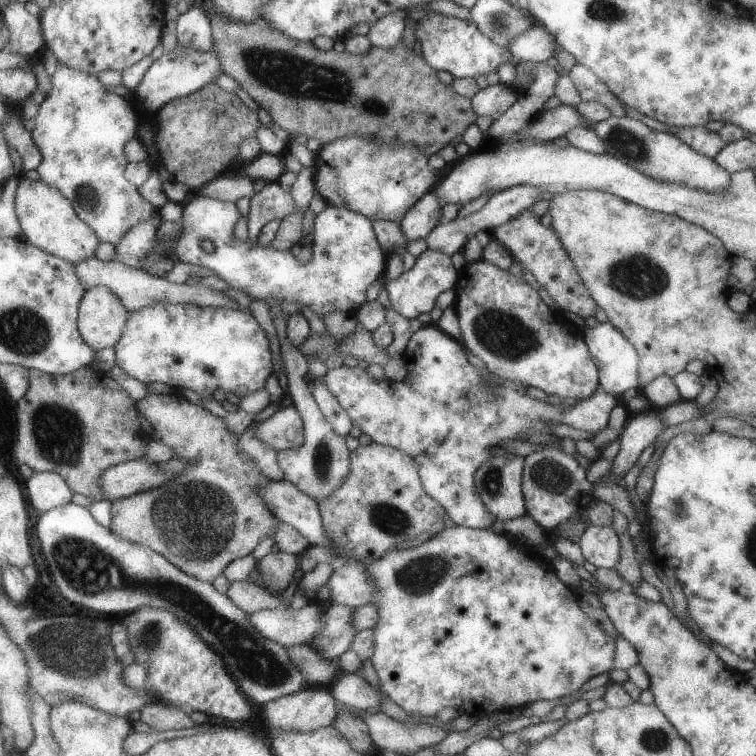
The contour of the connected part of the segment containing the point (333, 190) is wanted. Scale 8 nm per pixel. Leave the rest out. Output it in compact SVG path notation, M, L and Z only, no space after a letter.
M349 136L337 138L321 147L314 156L315 168L313 187L315 195L319 196L326 206L335 206L351 210L371 220L400 222L403 214L421 199L438 182L443 171L434 170L427 164L428 156L419 152L413 144L395 144L383 146L375 144L375 139Z

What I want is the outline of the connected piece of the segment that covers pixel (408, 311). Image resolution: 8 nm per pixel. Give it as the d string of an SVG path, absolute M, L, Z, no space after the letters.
M427 248L421 252L411 270L403 272L395 280L381 280L383 288L387 291L390 308L407 319L413 319L421 313L430 312L435 307L435 298L445 290L454 289L459 273L451 264L449 257L441 252Z

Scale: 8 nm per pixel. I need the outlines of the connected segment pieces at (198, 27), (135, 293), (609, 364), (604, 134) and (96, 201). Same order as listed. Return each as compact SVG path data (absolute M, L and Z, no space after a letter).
M192 6L187 12L179 14L175 32L177 43L181 47L201 52L213 50L209 18L197 6Z
M91 257L83 262L77 262L73 264L73 274L79 278L81 282L82 291L88 289L103 286L109 288L110 292L113 292L125 310L128 313L135 312L135 310L141 310L145 306L153 306L157 302L165 302L165 304L193 304L201 307L214 307L214 308L233 308L238 310L239 306L219 290L211 290L211 288L205 288L201 285L189 284L174 284L166 280L166 278L159 278L157 276L149 276L145 270L131 268L129 266L123 266L115 261L101 262Z
M609 322L599 323L593 328L582 328L582 336L589 355L598 368L598 386L618 401L621 394L631 389L638 391L638 356L633 346L625 340Z
M615 116L598 121L591 128L603 140L609 155L653 180L685 184L687 188L705 190L705 192L721 193L721 190L729 186L729 173L719 168L711 158L697 154L687 144L671 134L656 132L631 118Z
M58 62L50 79L51 88L39 105L37 116L33 120L35 126L30 132L33 144L41 156L41 162L35 168L35 172L43 184L57 188L57 191L69 200L77 217L93 230L99 243L110 243L115 247L131 226L135 226L141 220L151 220L154 210L145 198L139 196L137 187L123 178L125 166L128 164L123 148L131 138L136 137L140 115L133 103L105 90L96 75Z

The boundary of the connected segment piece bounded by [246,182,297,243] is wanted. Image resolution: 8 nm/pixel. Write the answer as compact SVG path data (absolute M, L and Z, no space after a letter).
M269 182L250 197L247 220L247 238L251 243L258 239L261 228L271 220L281 221L295 212L295 202L288 188L278 182Z

